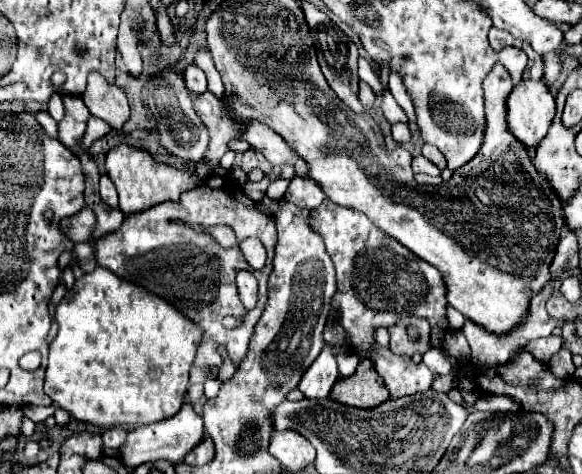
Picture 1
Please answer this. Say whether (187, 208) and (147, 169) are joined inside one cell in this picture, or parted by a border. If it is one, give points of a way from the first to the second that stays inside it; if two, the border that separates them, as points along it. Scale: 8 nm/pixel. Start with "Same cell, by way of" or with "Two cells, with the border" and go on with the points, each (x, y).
Two cells, with the border (148, 209), (157, 207), (159, 204), (168, 201), (178, 202), (180, 201), (180, 197), (185, 192), (192, 190), (194, 187), (197, 187), (201, 183)

